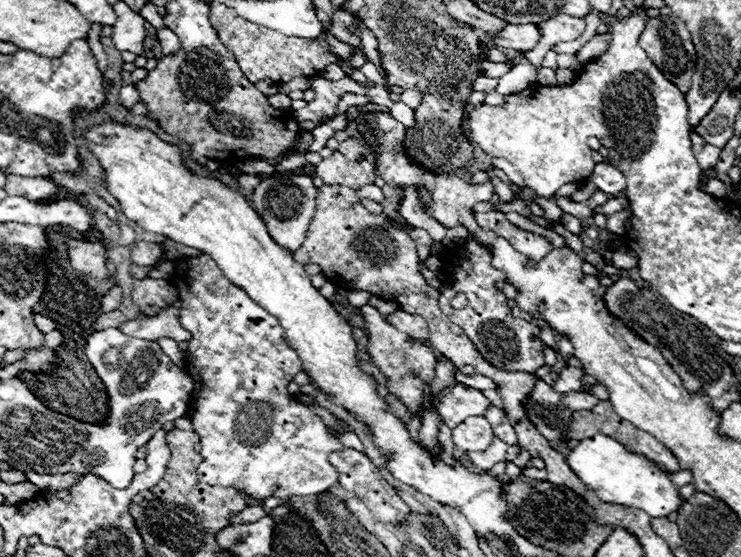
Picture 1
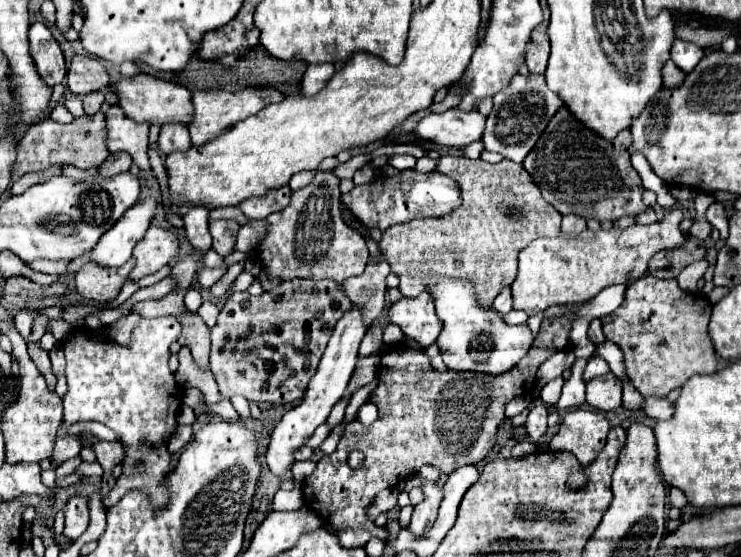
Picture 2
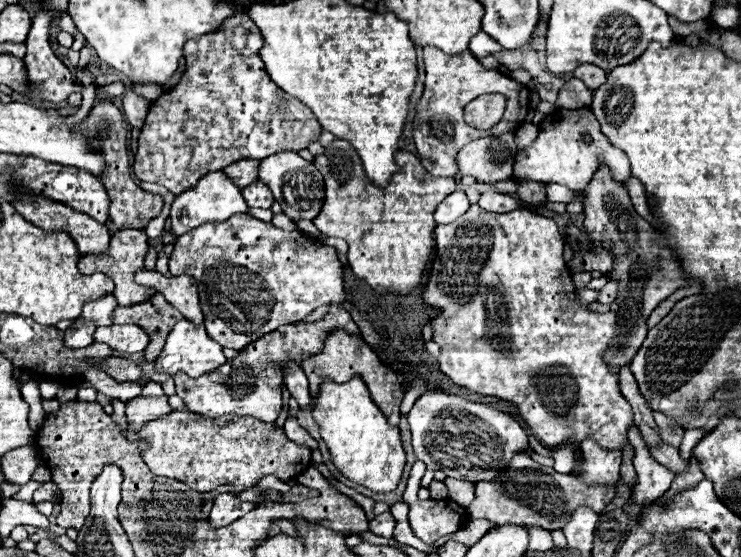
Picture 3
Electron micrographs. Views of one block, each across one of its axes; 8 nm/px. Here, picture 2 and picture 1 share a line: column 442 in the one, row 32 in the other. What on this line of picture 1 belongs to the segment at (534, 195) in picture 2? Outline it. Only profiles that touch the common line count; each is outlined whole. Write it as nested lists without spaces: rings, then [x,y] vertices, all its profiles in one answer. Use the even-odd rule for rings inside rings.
[[[210,2],[210,20],[212,28],[218,32],[220,42],[234,52],[242,72],[246,78],[256,84],[260,80],[272,80],[272,82],[288,82],[296,76],[316,76],[320,74],[328,64],[336,62],[336,56],[330,52],[326,42],[318,40],[306,40],[306,38],[290,38],[280,32],[274,32],[266,26],[258,26],[254,22],[248,22],[240,18],[232,8],[220,4],[220,2]],[[160,28],[160,30],[156,30],[156,34],[158,34],[158,42],[162,46],[162,56],[168,56],[180,48],[180,40],[170,28]]]

